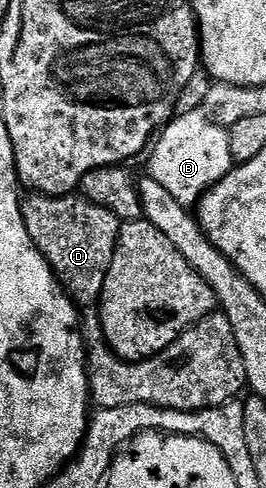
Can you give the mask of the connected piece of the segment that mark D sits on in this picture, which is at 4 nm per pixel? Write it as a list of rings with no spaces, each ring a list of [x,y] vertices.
[[[32,193],[25,196],[20,210],[34,247],[38,247],[38,251],[46,259],[49,267],[55,271],[60,284],[68,290],[80,311],[84,343],[88,351],[90,401],[96,409],[113,409],[126,407],[130,403],[146,403],[163,409],[198,411],[235,401],[241,396],[240,392],[245,392],[248,384],[246,363],[242,359],[238,339],[234,337],[234,327],[230,327],[230,319],[222,311],[217,311],[206,319],[202,319],[191,329],[182,333],[173,345],[144,361],[124,361],[117,357],[116,352],[106,343],[100,326],[100,296],[102,287],[106,283],[106,275],[110,271],[110,263],[114,259],[122,224],[116,218],[114,211],[106,211],[106,207],[98,207],[98,203],[90,203],[85,197],[79,195],[48,197],[45,193]]]

